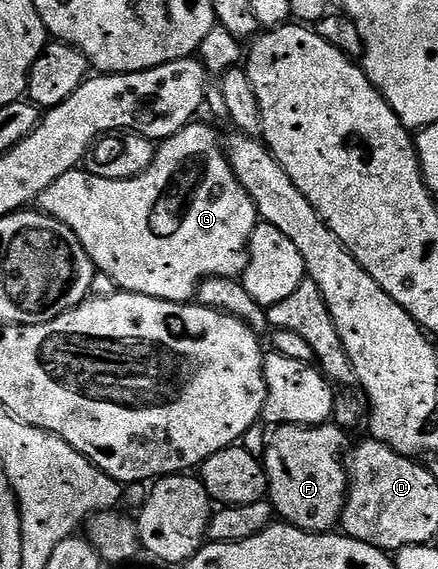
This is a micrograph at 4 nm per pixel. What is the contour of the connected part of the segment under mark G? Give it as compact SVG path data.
M194 121L179 133L172 135L170 139L160 140L159 146L153 152L151 165L142 175L136 175L130 179L108 179L107 177L95 177L84 169L74 169L63 173L63 177L59 177L59 181L55 181L55 185L51 185L35 200L36 206L44 214L63 221L63 225L67 225L67 229L71 229L71 233L75 233L75 237L79 237L83 249L87 249L87 253L91 257L94 268L107 273L107 277L111 277L111 281L115 281L121 291L130 291L136 295L146 295L172 303L187 303L196 296L197 287L205 279L235 279L245 274L245 266L249 260L249 238L257 227L259 216L247 189L243 189L243 185L239 185L239 181L235 177L233 167L229 163L229 156L225 153L223 139L217 136L215 128L208 127L207 124L201 122Z

